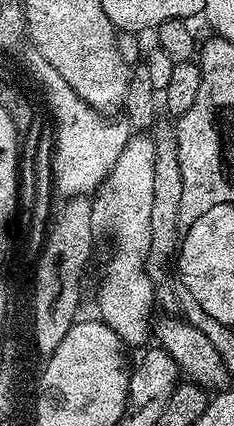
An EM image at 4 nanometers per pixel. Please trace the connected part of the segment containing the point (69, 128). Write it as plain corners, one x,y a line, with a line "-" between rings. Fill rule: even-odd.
32,55
31,68
51,99
51,112
55,115
53,129
59,136
54,142
54,191
58,195
60,192
63,198
94,193
125,149
129,137
128,125
122,119
108,118
98,109
91,108
71,89
69,82
65,82
65,78
61,78
61,74
45,62
45,58

